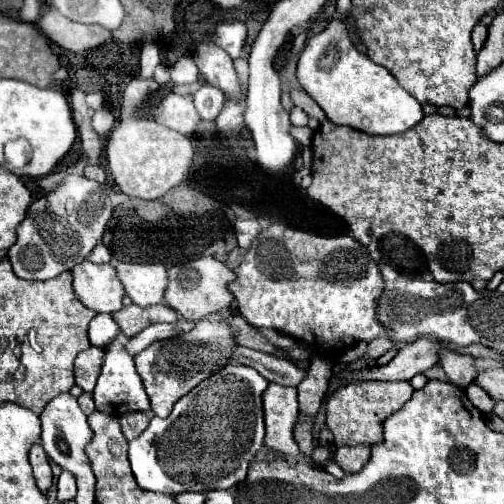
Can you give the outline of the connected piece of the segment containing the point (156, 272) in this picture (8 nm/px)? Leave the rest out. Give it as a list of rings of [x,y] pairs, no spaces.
[[[120,262],[116,270],[126,294],[134,304],[154,306],[164,300],[164,290],[168,286],[168,270],[164,264]]]

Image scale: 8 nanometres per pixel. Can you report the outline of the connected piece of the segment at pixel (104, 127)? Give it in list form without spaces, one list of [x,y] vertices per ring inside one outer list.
[[[98,110],[92,118],[92,126],[98,134],[108,134],[116,126],[116,118],[110,110]]]

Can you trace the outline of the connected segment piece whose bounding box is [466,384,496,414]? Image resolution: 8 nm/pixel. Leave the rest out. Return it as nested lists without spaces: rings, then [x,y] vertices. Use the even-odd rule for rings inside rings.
[[[470,384],[468,388],[466,388],[466,396],[468,396],[468,400],[480,410],[480,412],[484,412],[484,414],[490,414],[492,412],[492,408],[494,408],[494,400],[488,396],[488,392],[484,390],[484,388],[480,388],[478,384]]]

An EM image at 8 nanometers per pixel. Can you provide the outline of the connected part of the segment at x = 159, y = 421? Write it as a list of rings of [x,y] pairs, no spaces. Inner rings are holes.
[[[228,364],[224,370],[212,374],[208,380],[200,382],[188,396],[182,396],[170,418],[152,418],[150,426],[130,442],[128,458],[136,482],[142,490],[180,494],[180,492],[208,492],[218,488],[232,488],[246,478],[248,466],[256,458],[264,444],[264,412],[262,412],[262,392],[268,380],[260,376],[254,368]]]

